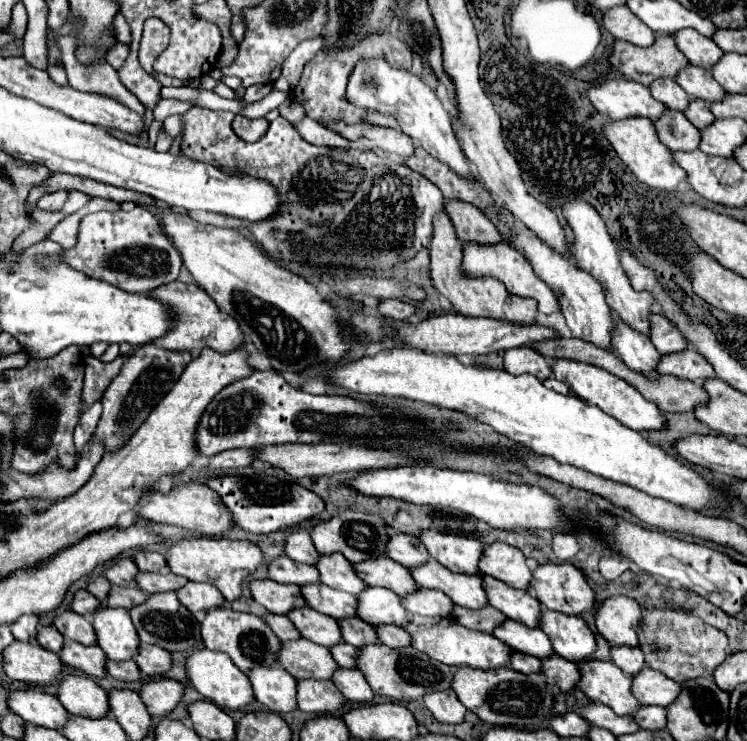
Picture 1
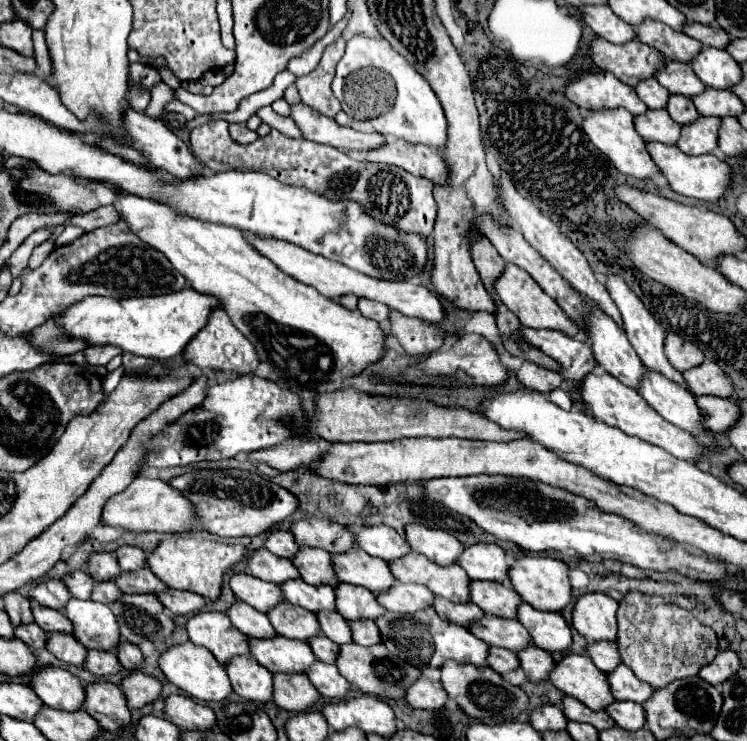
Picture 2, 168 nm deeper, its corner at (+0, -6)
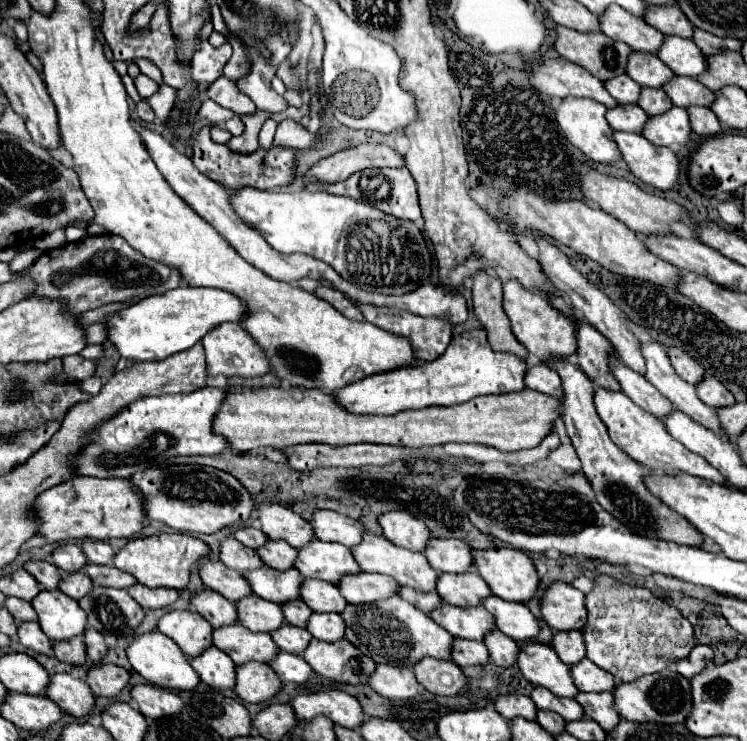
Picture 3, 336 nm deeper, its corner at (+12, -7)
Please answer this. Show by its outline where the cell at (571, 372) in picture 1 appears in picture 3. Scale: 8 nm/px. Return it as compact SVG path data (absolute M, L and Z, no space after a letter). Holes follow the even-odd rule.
M596 388L594 394L594 404L598 410L600 420L608 428L610 440L622 448L628 456L632 456L636 462L652 468L652 470L662 470L662 472L686 472L690 476L700 476L706 480L712 480L716 484L726 484L726 478L712 468L700 454L690 452L686 446L682 446L678 440L674 440L668 430L664 430L662 422L636 406L624 392L612 392L606 388Z

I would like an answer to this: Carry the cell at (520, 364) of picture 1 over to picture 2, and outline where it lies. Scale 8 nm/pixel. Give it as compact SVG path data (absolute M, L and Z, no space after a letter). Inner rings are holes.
M524 361L522 367L516 371L516 379L524 387L536 389L536 391L542 391L542 393L548 393L548 391L560 387L560 383L562 383L560 373L548 371L544 367L538 367L536 363L528 363L528 361Z

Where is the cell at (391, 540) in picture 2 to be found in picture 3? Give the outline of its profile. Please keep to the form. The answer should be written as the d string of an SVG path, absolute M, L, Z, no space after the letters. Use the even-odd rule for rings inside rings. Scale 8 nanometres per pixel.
M316 510L310 518L314 536L322 542L338 542L348 548L356 546L362 538L364 526L348 516L338 516L334 510Z

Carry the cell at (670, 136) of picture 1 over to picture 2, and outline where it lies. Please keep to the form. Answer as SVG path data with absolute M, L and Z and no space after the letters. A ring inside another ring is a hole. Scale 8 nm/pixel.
M666 109L658 111L648 111L644 115L636 117L636 131L644 141L656 141L664 145L676 145L682 127L670 119Z

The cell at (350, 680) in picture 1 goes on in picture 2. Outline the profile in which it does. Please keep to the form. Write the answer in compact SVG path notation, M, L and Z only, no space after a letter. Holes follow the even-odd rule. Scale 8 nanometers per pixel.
M318 661L308 669L308 677L324 697L344 699L350 693L350 683L340 675L336 665L326 665Z

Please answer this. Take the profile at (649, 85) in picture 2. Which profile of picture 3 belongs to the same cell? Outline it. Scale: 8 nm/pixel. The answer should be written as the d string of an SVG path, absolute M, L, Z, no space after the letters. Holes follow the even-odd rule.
M626 74L606 80L604 86L616 98L618 104L636 104L636 100L640 96L640 86L632 78L628 78Z

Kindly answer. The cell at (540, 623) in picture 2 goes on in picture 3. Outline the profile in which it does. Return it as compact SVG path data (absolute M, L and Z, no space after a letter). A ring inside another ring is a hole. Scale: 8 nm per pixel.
M490 594L484 600L484 608L494 616L496 628L516 642L534 640L540 630L538 620L520 602L504 602L502 598Z

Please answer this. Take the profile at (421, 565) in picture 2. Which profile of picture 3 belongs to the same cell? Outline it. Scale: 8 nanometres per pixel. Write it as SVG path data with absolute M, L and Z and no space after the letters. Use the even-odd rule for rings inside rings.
M364 530L364 536L362 536L360 544L356 544L356 548L350 548L350 550L352 550L352 556L356 558L360 570L364 570L364 572L388 574L398 584L412 586L412 588L418 588L418 590L434 590L436 588L438 574L436 574L436 570L432 566L428 566L428 560L420 552L412 552L412 550L406 550L406 548L394 546L384 536L374 536L374 534Z

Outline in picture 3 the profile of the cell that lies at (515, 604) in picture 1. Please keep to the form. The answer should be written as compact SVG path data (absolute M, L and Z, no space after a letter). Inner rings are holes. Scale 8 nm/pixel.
M476 572L438 574L436 592L440 598L454 606L478 606L490 594L488 584Z

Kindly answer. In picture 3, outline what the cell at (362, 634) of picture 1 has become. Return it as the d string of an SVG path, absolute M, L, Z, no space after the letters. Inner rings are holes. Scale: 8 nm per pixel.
M292 600L292 604L282 604L282 612L284 620L298 628L306 628L306 620L312 614L312 610L302 600Z

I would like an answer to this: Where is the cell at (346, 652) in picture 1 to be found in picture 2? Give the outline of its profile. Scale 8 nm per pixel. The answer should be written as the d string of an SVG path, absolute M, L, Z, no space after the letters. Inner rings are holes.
M324 635L312 637L308 643L310 643L314 655L318 655L320 661L324 661L324 663L334 663L334 661L336 661L336 655L338 655L340 647L334 645L332 641L328 641Z

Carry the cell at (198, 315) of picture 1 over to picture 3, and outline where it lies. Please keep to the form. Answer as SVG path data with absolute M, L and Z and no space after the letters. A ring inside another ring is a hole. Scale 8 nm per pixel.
M220 324L220 328L214 328L208 332L202 340L204 350L206 350L206 364L208 364L208 374L224 374L228 376L242 376L242 378L252 378L252 376L264 376L270 372L270 362L264 354L262 348L254 342L254 338L240 326L240 324Z

